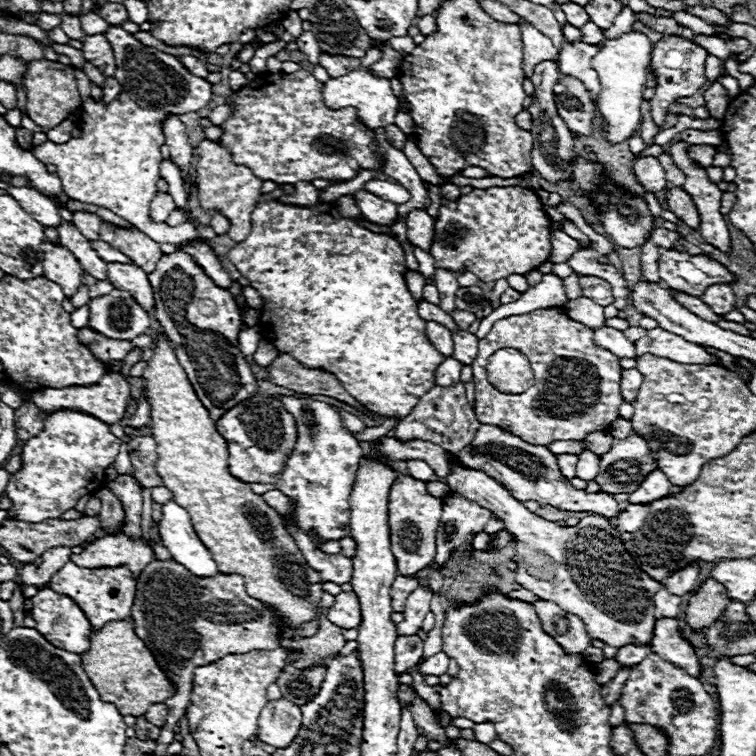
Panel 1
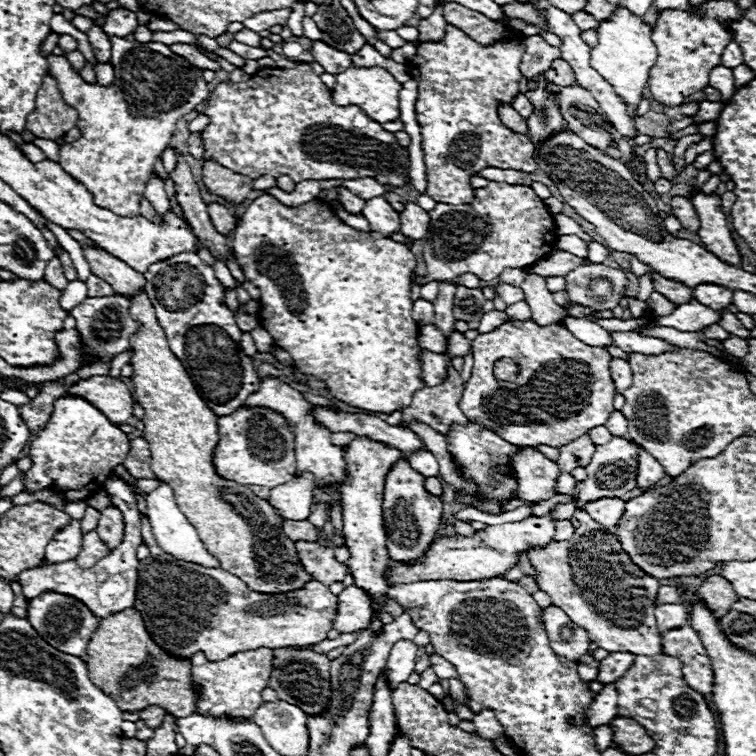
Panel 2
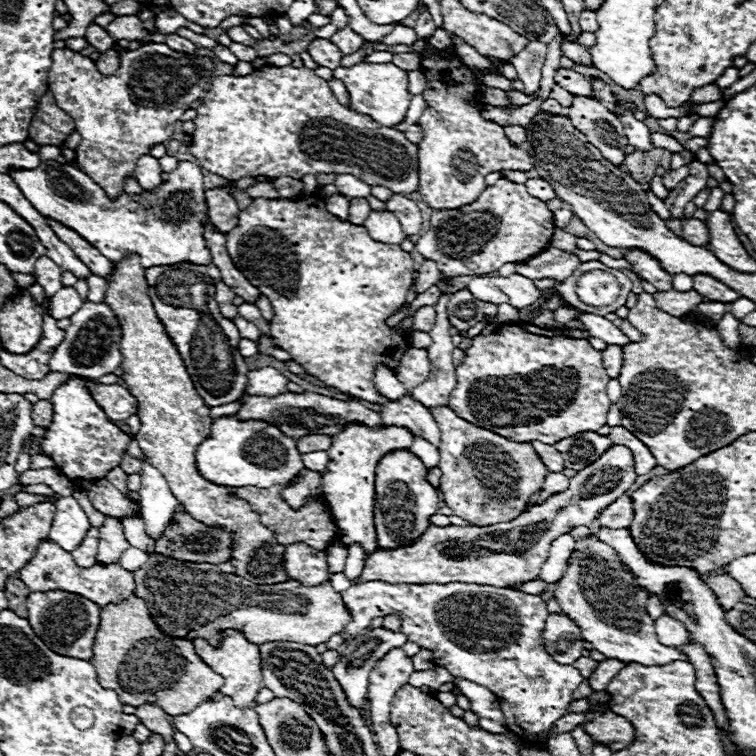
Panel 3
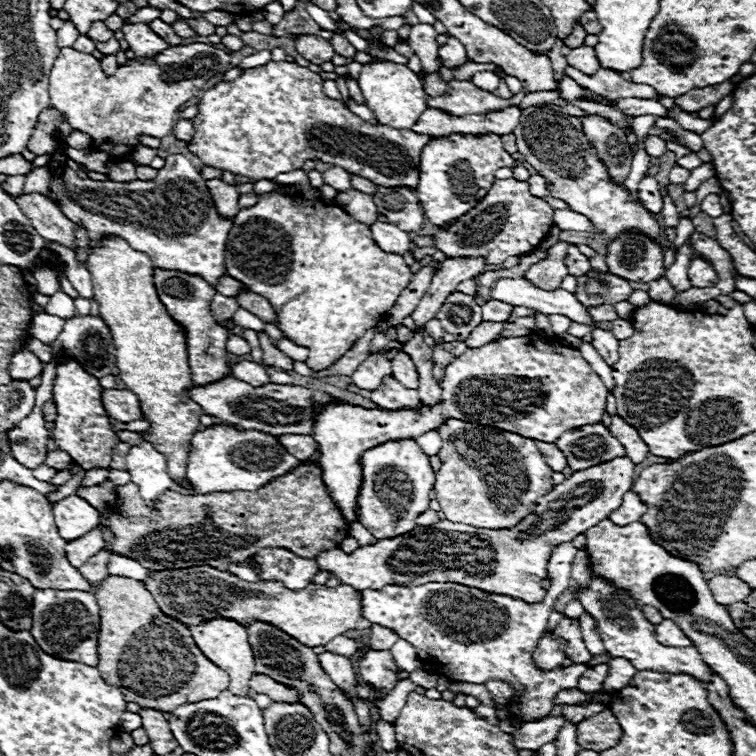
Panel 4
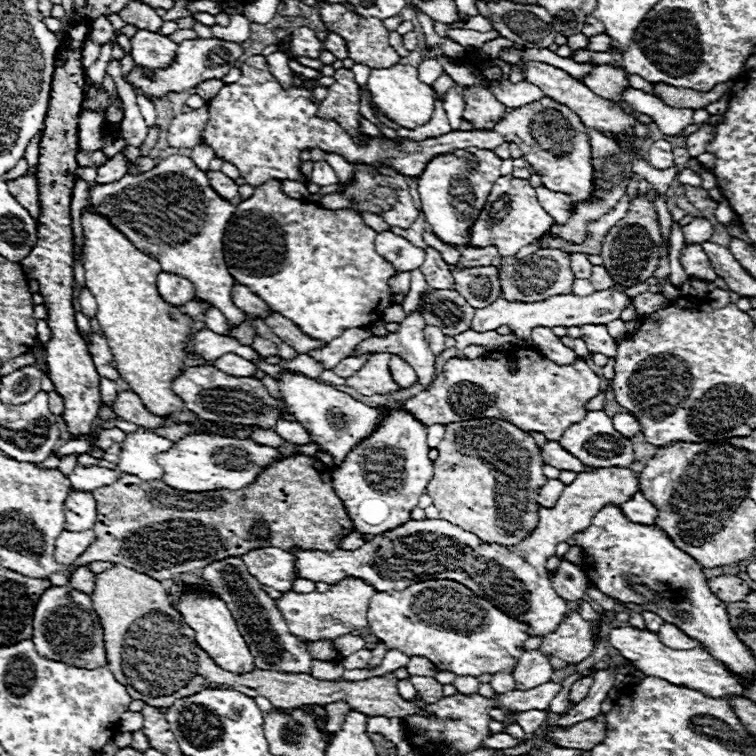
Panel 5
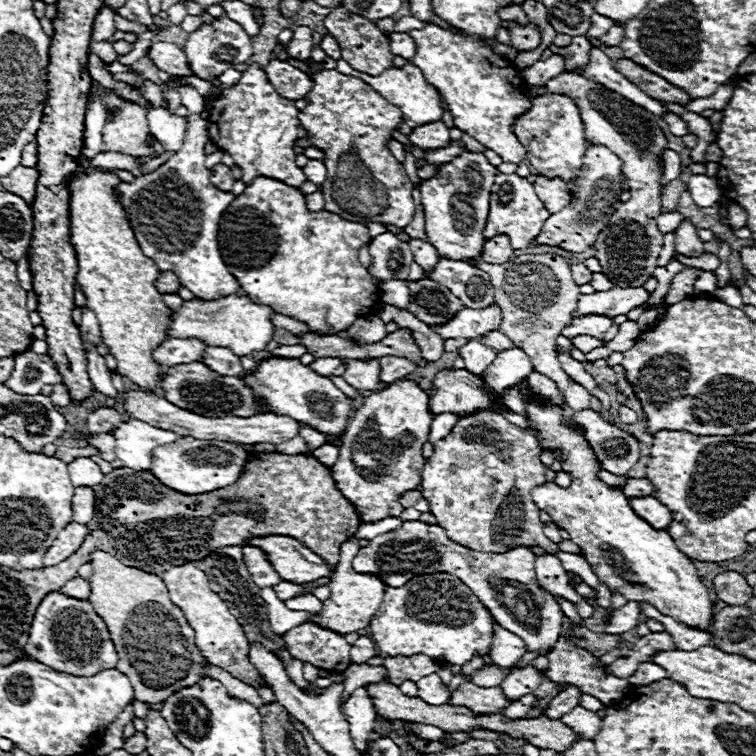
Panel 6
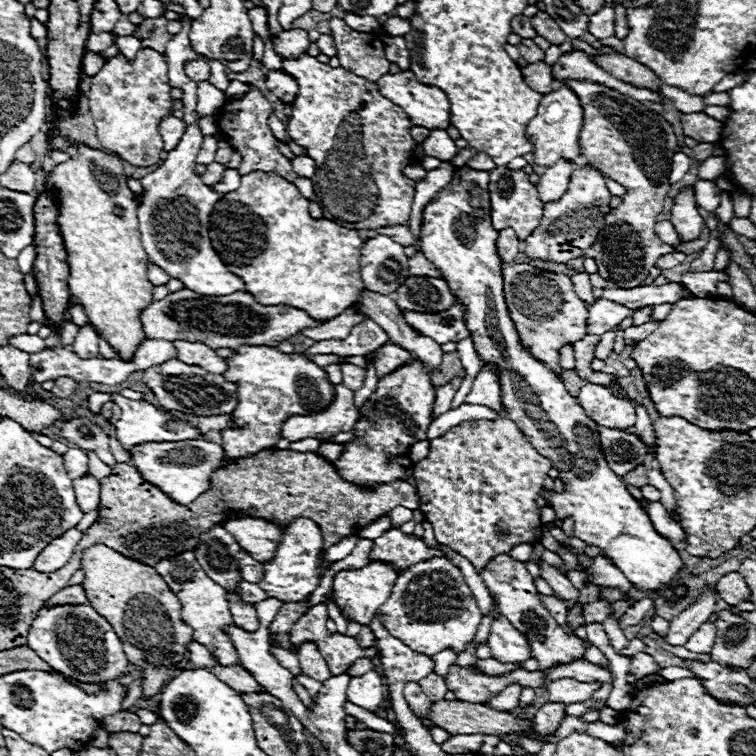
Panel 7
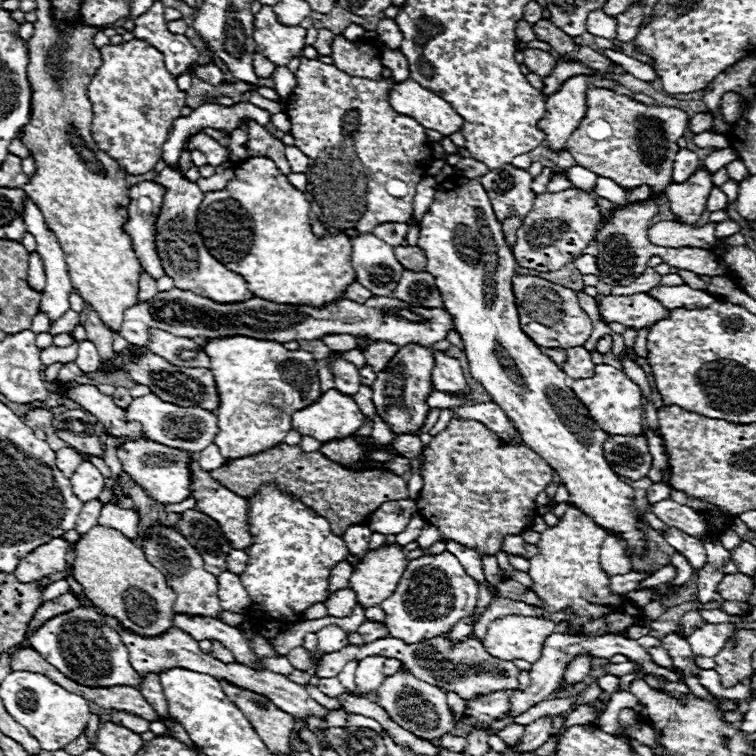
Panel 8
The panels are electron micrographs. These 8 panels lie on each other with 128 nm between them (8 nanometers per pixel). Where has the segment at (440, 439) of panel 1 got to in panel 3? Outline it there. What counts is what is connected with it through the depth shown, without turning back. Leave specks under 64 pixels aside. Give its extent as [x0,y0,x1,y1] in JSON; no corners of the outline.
[412,294,456,410]

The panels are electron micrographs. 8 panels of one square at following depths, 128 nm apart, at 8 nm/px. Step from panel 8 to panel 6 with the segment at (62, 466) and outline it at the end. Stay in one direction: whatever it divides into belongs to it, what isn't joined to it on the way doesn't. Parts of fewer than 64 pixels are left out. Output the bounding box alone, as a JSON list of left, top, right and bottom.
[68,456,104,486]

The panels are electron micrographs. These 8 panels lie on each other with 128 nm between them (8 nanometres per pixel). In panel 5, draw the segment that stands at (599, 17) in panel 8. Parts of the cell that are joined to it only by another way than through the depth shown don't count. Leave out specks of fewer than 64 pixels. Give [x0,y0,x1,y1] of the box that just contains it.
[584,16,606,38]

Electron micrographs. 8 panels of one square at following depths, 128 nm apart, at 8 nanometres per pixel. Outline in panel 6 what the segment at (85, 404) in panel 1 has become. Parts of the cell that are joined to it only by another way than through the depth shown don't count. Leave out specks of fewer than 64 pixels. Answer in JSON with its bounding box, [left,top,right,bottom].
[124,392,300,444]

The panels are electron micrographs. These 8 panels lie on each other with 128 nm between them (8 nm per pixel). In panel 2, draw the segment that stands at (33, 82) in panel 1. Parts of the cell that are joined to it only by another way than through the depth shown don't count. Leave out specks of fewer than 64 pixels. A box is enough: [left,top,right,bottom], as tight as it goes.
[26,76,76,140]

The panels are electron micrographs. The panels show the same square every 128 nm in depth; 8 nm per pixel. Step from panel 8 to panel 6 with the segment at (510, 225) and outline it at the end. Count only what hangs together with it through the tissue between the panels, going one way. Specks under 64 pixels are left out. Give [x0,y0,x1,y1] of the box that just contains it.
[482,234,514,264]

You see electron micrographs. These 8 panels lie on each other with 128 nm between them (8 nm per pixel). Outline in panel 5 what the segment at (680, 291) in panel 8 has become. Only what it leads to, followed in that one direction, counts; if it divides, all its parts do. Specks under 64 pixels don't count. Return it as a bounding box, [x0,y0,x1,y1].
[470,290,632,346]

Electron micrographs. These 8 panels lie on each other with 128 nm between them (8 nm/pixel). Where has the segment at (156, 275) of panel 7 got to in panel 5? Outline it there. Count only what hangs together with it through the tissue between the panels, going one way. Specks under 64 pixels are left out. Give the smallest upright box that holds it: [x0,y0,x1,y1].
[158,274,194,306]

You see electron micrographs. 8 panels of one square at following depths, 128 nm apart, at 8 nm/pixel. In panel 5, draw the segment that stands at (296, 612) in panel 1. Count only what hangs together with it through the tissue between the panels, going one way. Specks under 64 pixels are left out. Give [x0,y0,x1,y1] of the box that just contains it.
[80,204,278,451]

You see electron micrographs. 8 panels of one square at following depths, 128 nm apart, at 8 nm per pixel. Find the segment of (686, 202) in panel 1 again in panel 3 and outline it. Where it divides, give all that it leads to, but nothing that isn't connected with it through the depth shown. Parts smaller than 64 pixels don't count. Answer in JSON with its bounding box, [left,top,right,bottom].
[682,218,710,248]

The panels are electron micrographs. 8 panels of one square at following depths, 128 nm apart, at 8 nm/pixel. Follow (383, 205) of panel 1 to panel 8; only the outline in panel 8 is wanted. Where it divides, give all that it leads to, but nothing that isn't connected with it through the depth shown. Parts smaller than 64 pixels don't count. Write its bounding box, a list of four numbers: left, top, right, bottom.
[352,234,404,294]

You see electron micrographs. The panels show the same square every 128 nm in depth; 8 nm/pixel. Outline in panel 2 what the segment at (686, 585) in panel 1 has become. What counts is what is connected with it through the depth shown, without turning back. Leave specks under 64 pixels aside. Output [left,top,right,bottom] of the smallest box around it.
[656,584,680,606]

